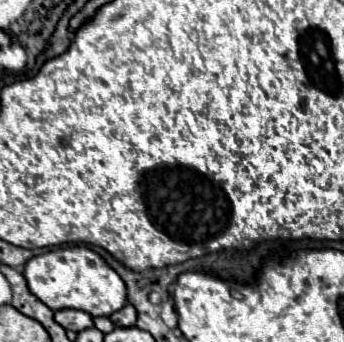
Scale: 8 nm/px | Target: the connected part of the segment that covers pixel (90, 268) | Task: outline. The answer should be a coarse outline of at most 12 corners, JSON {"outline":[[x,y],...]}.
{"outline":[[88,246],[24,266],[50,310],[110,316],[126,304],[120,276]]}

